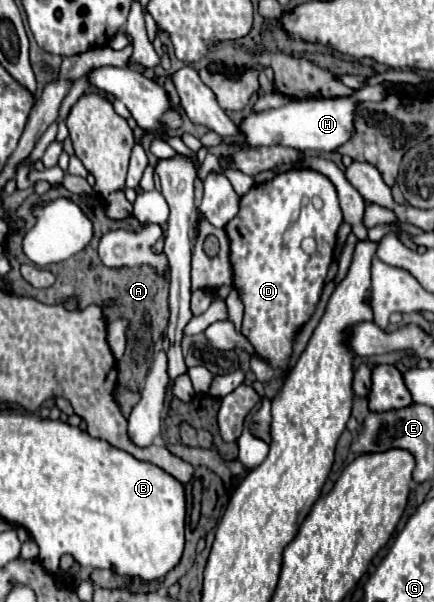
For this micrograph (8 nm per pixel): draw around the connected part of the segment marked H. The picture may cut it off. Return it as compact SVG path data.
M302 99L290 101L284 107L268 109L262 113L250 113L242 123L240 131L248 143L248 147L258 145L284 145L298 151L336 151L348 139L354 137L354 117L356 117L358 101L354 99Z

